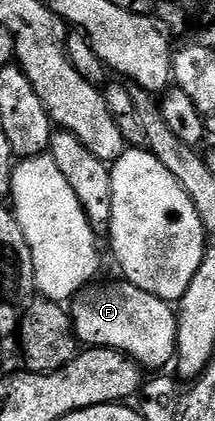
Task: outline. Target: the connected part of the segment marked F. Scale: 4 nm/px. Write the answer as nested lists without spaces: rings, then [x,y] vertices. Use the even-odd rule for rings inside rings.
[[[126,281],[105,287],[86,287],[69,305],[74,336],[90,348],[115,349],[127,354],[144,370],[161,371],[177,354],[177,315],[170,302]]]

